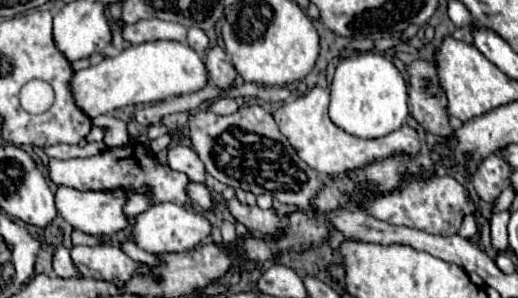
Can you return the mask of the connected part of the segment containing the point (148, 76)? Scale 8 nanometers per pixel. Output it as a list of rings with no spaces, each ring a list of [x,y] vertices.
[[[149,41],[123,49],[117,57],[103,59],[97,65],[81,69],[71,79],[71,91],[75,103],[93,119],[113,109],[151,103],[167,97],[193,93],[205,87],[207,71],[199,55],[179,41]]]

